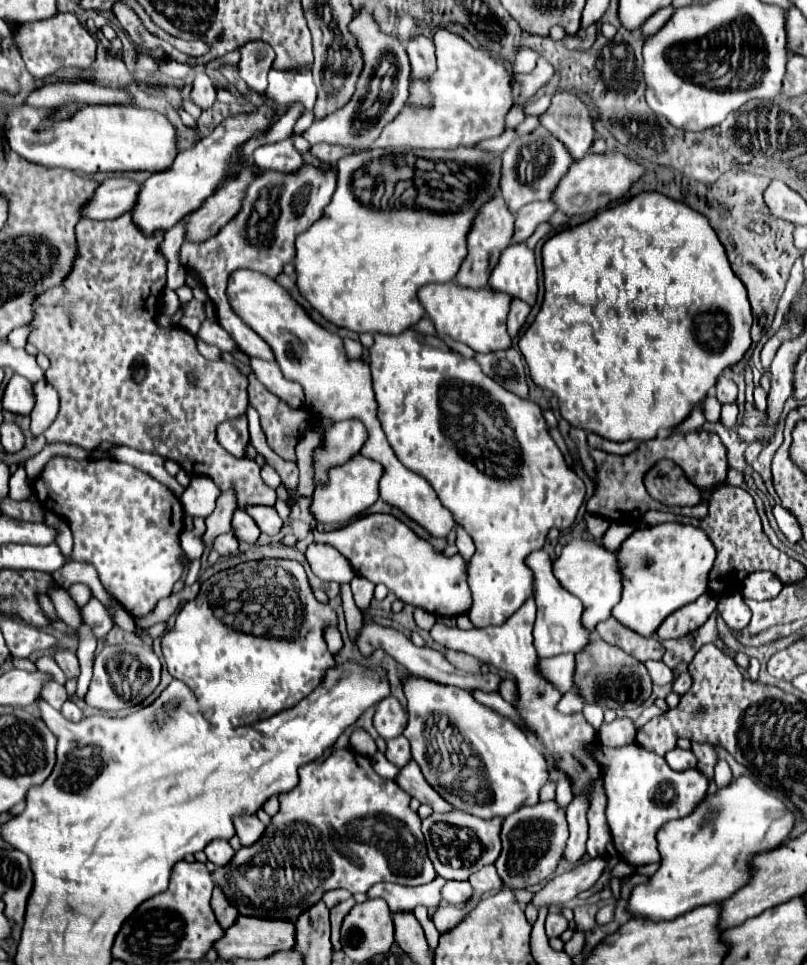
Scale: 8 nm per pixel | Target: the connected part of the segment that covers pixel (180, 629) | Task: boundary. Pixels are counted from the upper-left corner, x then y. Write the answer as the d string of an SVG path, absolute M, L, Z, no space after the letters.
M261 559L261 561L247 561L241 563L237 567L225 569L213 577L209 577L207 581L201 583L201 591L193 601L187 601L181 611L177 613L177 621L173 625L173 629L169 633L163 635L161 647L163 647L163 657L165 663L169 667L169 673L175 679L183 679L183 683L187 683L191 687L191 691L195 691L195 697L199 699L201 705L201 713L209 723L221 723L221 721L229 721L231 725L251 725L255 721L267 719L271 715L275 715L277 711L283 711L287 707L293 707L295 703L299 703L301 699L305 699L321 681L321 675L325 675L327 669L331 669L331 665L335 665L333 655L327 651L327 643L323 639L323 627L325 623L335 625L335 611L329 605L319 603L313 593L311 593L311 585L307 581L305 569L297 563L297 561L289 561L289 559Z

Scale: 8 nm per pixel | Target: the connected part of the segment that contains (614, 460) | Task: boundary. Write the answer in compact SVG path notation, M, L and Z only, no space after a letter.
M695 431L695 433L685 433L685 435L675 433L667 439L651 439L651 441L641 443L635 453L625 455L625 457L609 455L599 449L591 449L589 453L597 463L597 491L587 501L587 513L605 517L613 523L635 525L651 509L667 511L667 507L663 507L661 503L651 499L647 491L641 491L643 475L651 467L655 467L655 463L659 463L661 459L671 459L679 467L683 467L685 473L689 473L691 483L695 487L699 487L701 491L709 493L709 497L727 479L727 449L723 447L717 433L709 433L709 431Z

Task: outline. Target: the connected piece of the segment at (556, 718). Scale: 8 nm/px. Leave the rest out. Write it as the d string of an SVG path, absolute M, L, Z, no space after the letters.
M529 599L515 615L511 615L511 619L507 619L499 627L485 627L485 629L479 629L475 633L465 633L459 627L447 627L445 623L435 623L431 629L431 637L449 649L469 653L469 655L477 657L479 661L495 665L497 669L507 671L515 677L515 683L517 683L515 707L517 707L517 711L525 723L525 729L531 731L543 747L543 755L545 755L547 765L549 765L551 781L555 781L553 775L557 771L561 771L571 781L573 795L585 793L585 797L591 805L587 809L587 823L589 823L587 855L589 857L603 855L607 843L611 841L611 831L609 831L607 821L605 821L607 799L605 799L605 789L603 789L603 775L601 775L601 765L593 757L589 757L587 749L585 749L587 743L595 741L597 731L585 721L583 713L561 715L557 711L555 705L559 703L563 693L559 689L555 689L555 685L549 683L537 669L539 655L533 647L533 623L535 623L535 603L533 603L533 599Z

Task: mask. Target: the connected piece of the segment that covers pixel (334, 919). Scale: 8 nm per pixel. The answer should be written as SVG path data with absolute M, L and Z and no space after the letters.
M347 899L335 907L331 907L331 943L333 943L333 949L341 949L341 941L339 941L339 929L341 929L341 921L343 917L351 911L351 907L355 905L355 899Z

